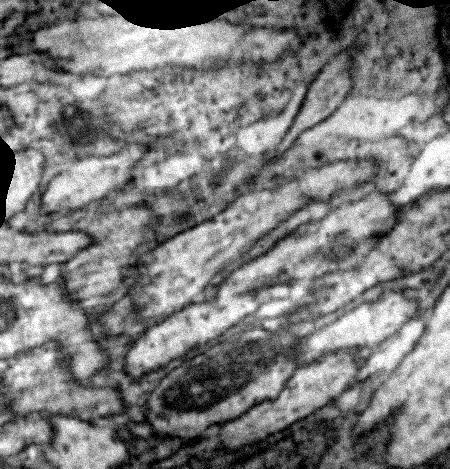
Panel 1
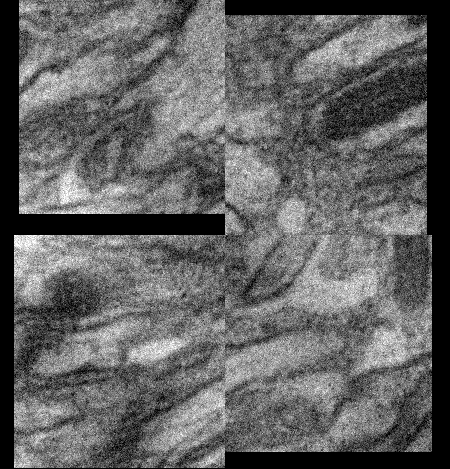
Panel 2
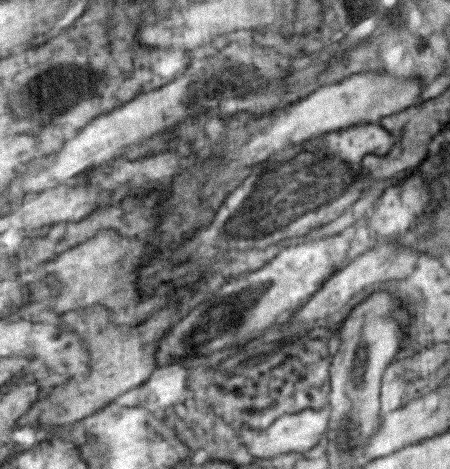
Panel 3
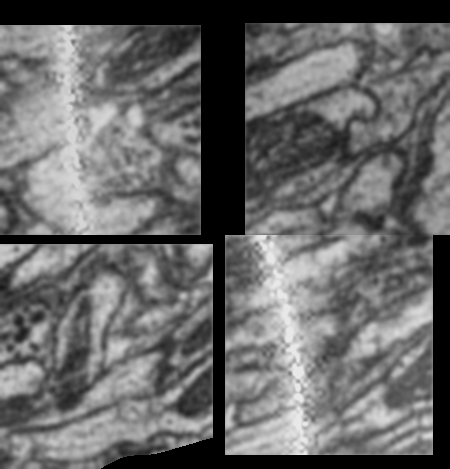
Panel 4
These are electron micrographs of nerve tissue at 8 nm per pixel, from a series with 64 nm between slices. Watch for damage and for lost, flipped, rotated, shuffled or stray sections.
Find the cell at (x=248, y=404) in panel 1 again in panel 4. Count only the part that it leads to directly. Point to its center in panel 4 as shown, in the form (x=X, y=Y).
(x=184, y=36)

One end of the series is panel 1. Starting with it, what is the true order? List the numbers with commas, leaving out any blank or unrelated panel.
1, 2, 4, 3

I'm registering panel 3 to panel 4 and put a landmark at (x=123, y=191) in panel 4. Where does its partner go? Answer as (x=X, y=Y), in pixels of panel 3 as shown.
(x=190, y=464)

